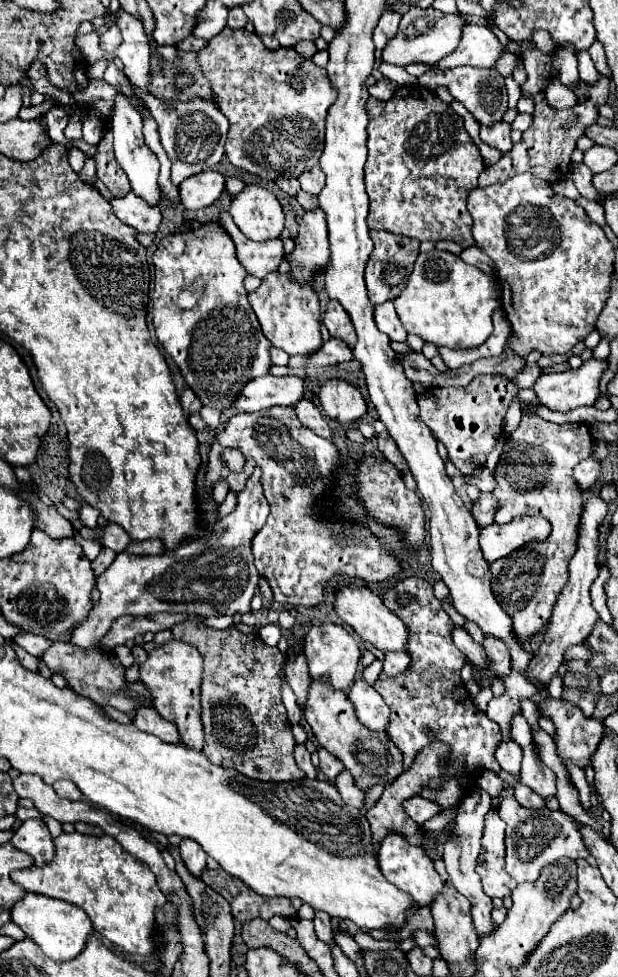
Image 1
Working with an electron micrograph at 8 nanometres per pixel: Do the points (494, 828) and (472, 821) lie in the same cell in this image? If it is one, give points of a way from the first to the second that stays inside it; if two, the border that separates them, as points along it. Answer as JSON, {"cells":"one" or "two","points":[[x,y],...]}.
{"cells":"two","points":[[492,808],[485,817],[481,848],[475,867],[484,892],[492,899]]}

